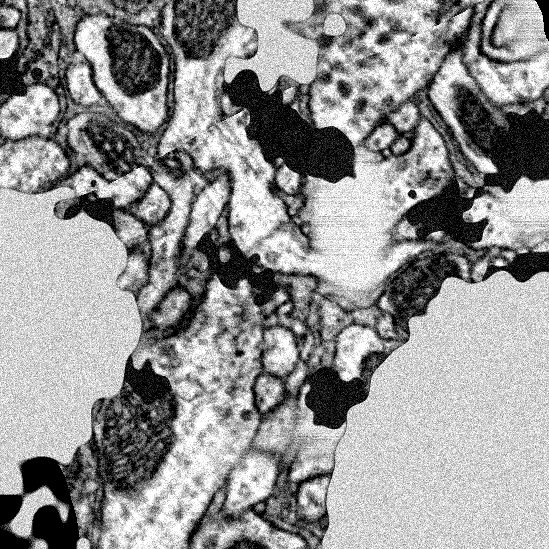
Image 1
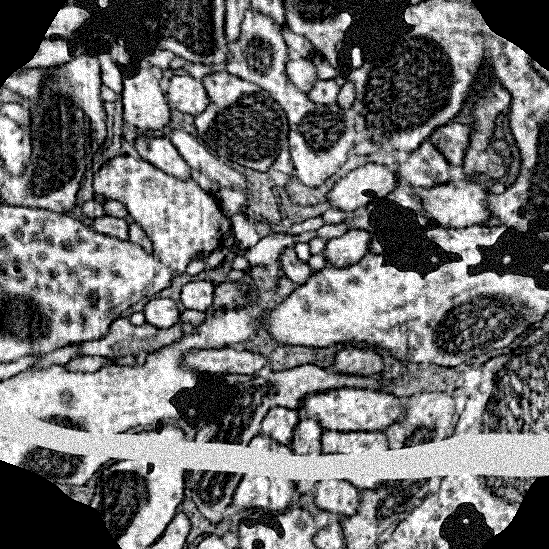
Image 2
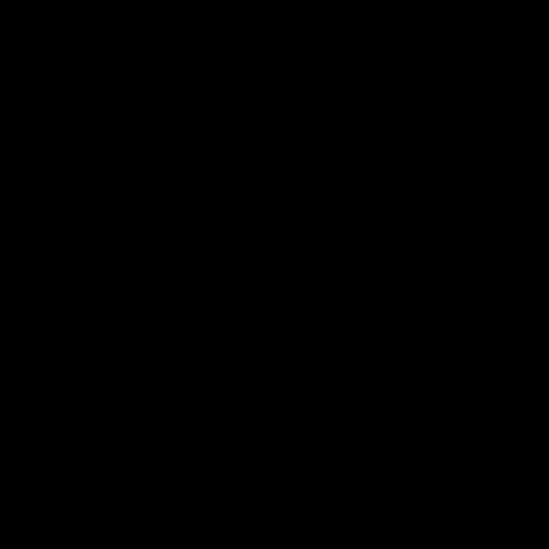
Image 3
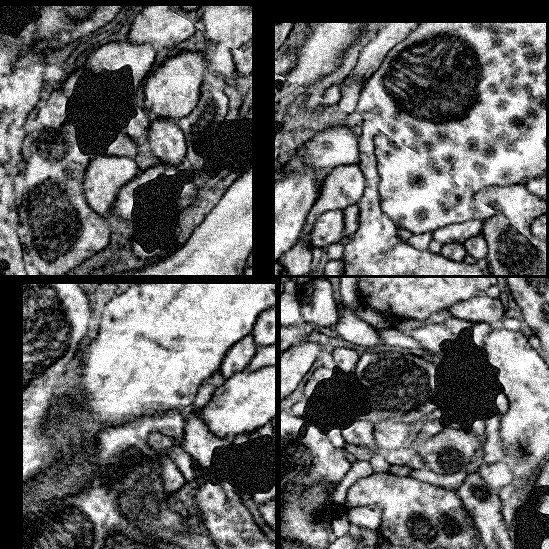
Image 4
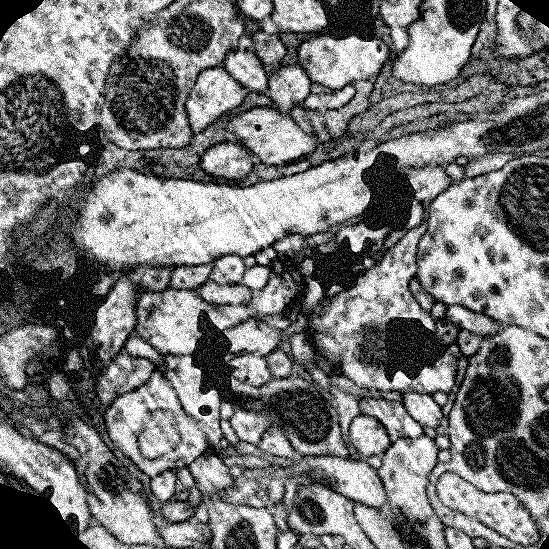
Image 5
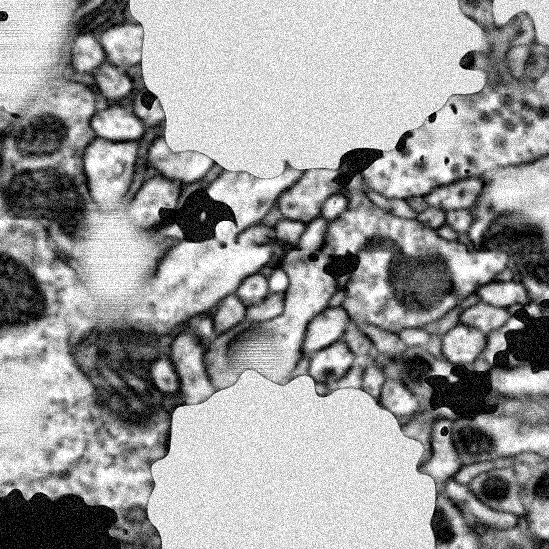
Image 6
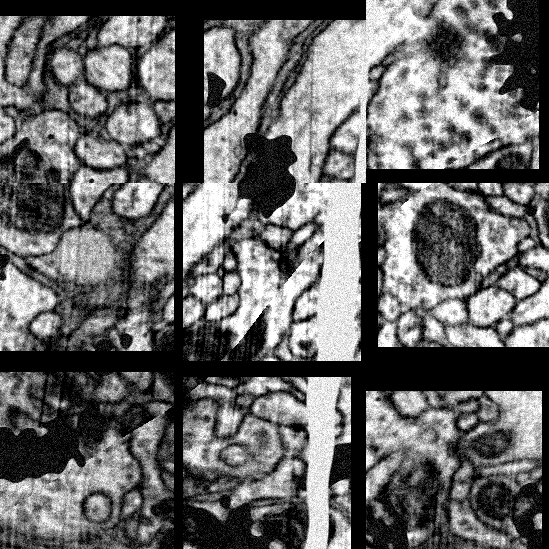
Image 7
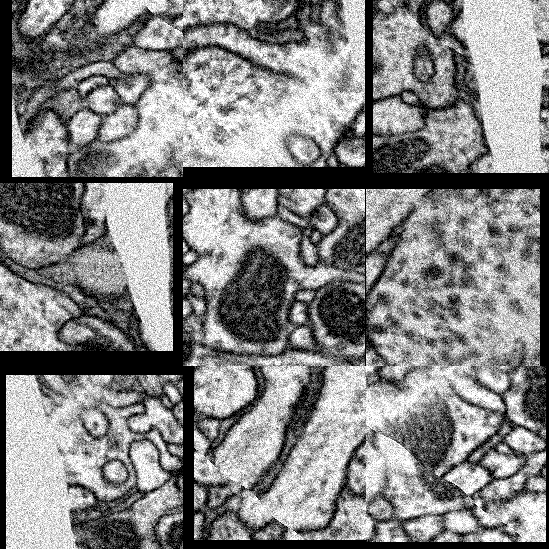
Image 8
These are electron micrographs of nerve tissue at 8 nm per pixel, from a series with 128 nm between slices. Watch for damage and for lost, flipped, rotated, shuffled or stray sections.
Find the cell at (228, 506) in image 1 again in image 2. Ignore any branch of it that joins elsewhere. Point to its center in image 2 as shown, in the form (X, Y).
(458, 204)

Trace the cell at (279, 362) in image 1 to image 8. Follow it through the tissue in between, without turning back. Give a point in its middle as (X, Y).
(103, 100)

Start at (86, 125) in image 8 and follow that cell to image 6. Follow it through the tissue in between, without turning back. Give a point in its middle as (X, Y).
(232, 310)

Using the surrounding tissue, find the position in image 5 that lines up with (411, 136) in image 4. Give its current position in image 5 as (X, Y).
(487, 241)

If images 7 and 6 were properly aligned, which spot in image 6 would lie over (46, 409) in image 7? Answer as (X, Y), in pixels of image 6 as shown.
(117, 393)

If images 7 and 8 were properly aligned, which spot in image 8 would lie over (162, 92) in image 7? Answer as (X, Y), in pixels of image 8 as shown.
(201, 417)

